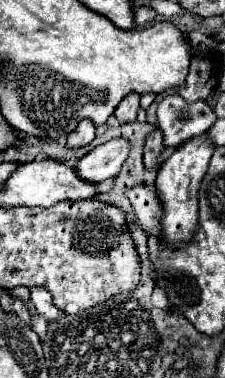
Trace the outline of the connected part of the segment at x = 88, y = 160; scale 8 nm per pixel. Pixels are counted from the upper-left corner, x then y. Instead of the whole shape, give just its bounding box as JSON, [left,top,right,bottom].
[76,140,128,184]

